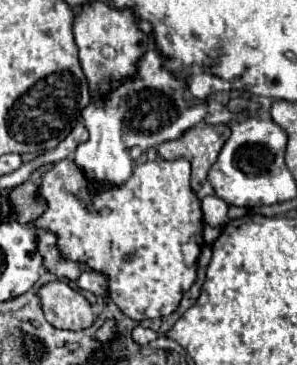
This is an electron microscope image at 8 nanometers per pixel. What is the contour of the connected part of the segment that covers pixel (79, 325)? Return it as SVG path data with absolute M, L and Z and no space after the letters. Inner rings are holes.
M66 281L46 283L38 291L38 297L42 299L46 319L56 329L68 329L68 331L88 329L96 319L88 299L82 293L74 291Z

